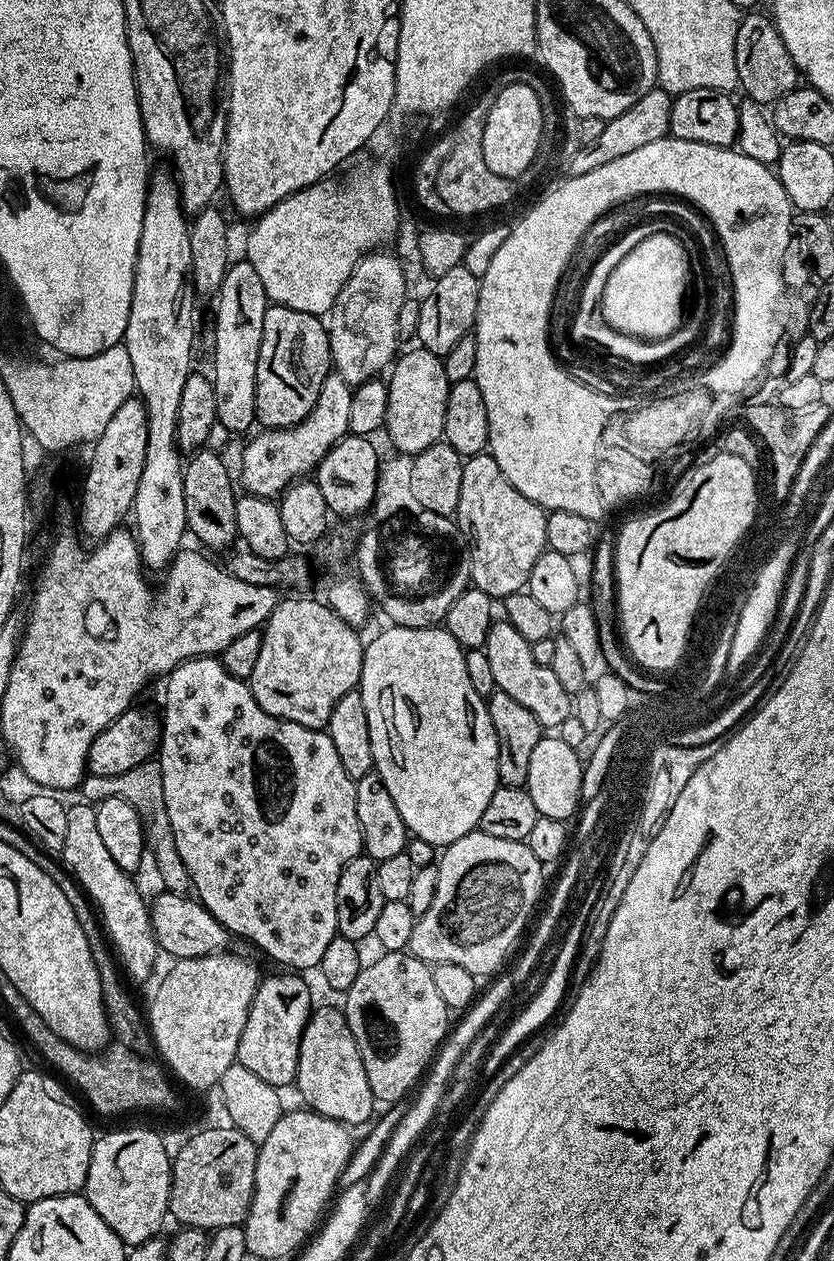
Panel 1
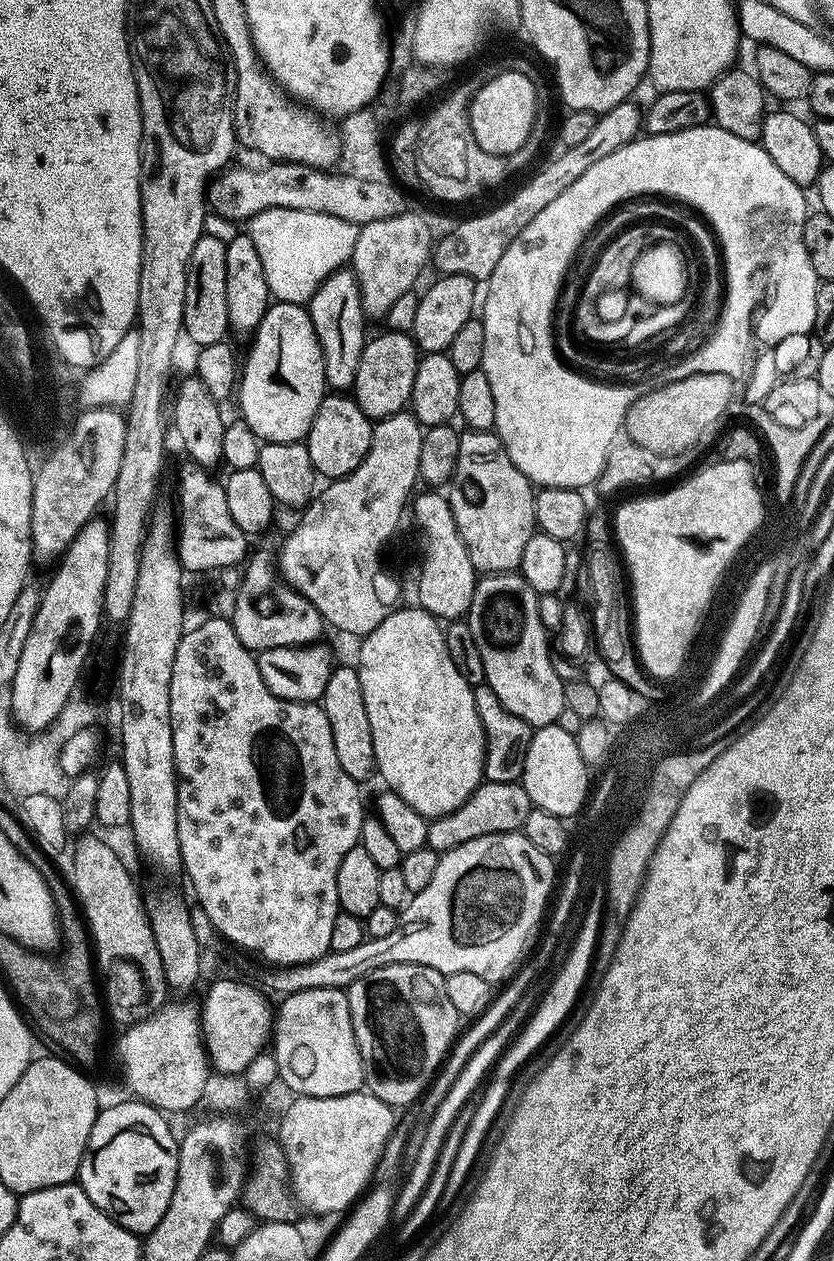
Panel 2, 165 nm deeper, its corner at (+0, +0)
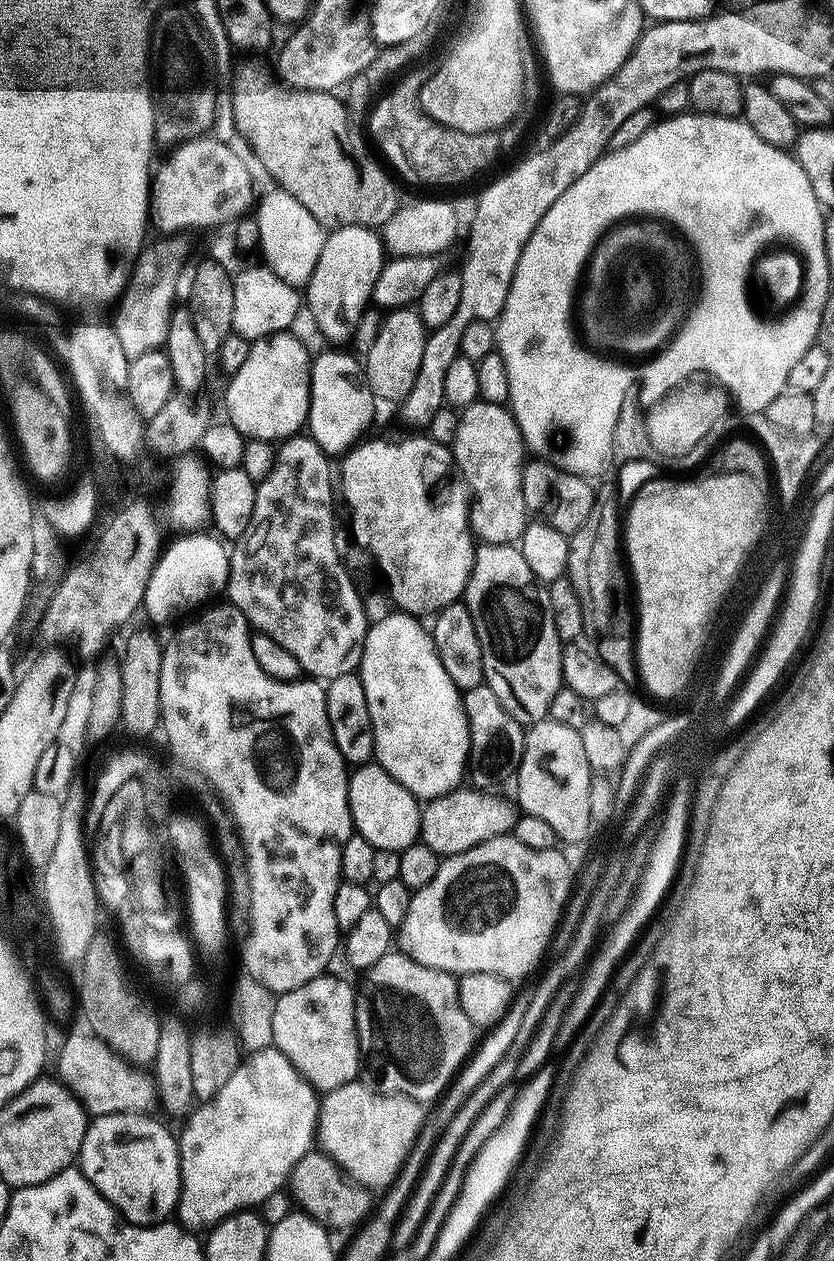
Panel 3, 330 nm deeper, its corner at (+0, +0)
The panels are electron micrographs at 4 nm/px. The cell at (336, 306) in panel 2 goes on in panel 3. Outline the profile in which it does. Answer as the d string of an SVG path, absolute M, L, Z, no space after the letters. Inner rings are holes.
M342 226L323 237L318 266L314 266L314 274L306 285L306 308L312 311L317 330L332 343L329 345L344 346L351 341L385 263L386 249L379 231L364 226Z

